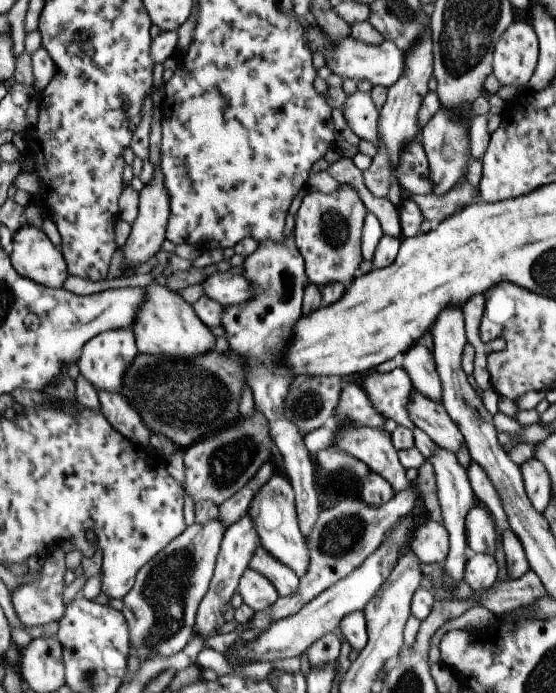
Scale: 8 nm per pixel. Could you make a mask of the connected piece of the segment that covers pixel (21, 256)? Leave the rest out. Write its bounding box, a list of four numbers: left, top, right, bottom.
[8,224,69,288]

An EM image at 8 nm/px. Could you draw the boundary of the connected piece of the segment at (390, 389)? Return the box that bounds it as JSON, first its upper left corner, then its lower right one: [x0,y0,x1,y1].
[360,367,414,429]

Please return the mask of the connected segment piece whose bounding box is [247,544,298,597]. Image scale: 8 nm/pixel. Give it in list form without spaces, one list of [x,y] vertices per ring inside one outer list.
[[[257,544],[247,566],[262,574],[278,592],[279,597],[289,596],[298,587],[298,576],[284,564],[273,558],[261,545]]]

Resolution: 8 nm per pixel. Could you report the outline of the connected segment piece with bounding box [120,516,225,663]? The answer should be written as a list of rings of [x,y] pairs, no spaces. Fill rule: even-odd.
[[[218,516],[204,525],[191,525],[172,538],[134,576],[129,592],[121,599],[120,613],[128,626],[128,639],[140,663],[157,655],[179,652],[192,638],[196,608],[205,596],[224,533]]]

